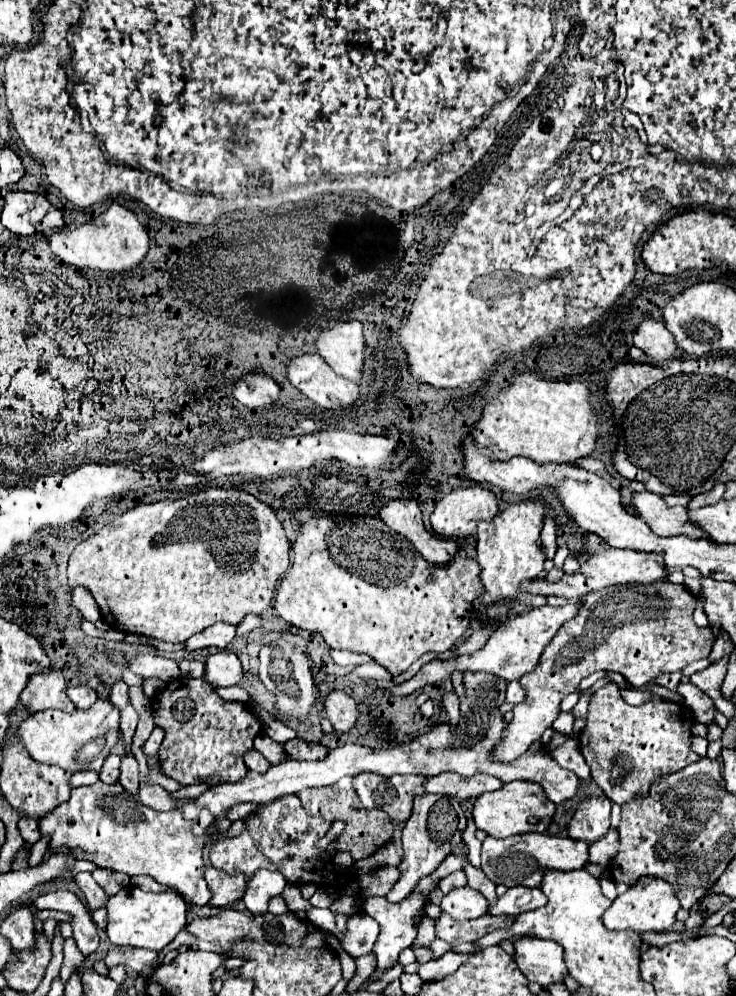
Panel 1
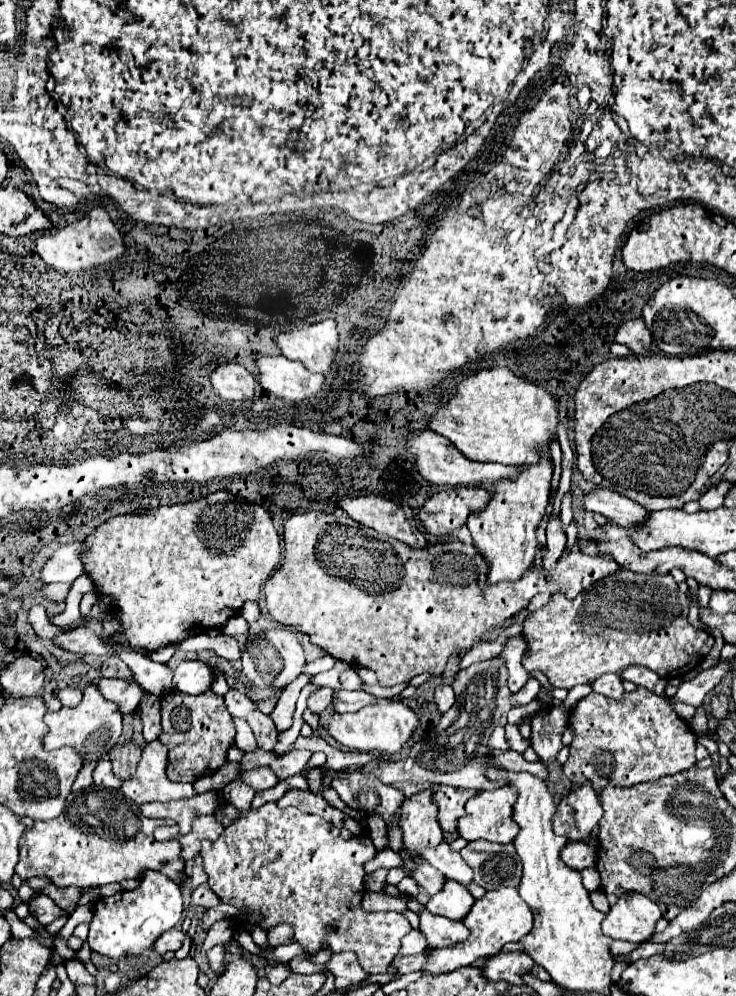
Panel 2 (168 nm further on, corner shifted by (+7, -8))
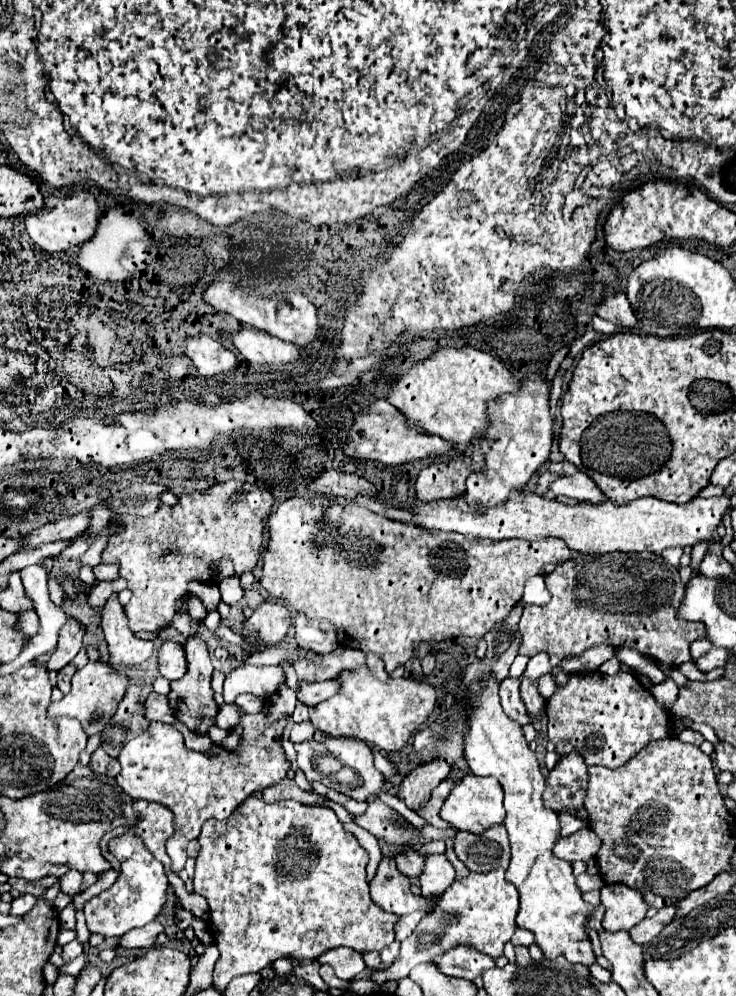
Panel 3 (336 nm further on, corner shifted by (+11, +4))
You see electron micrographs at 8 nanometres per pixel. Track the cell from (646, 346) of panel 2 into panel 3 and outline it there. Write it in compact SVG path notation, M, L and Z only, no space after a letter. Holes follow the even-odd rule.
M623 292L603 298L599 308L597 308L597 316L617 324L623 330L631 330L637 324L637 318L635 318L635 314L633 314L633 310L629 306L629 300L627 300L627 296Z

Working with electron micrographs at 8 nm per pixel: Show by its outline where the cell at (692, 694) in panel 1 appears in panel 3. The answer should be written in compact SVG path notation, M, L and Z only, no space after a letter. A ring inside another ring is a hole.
M593 646L587 648L583 654L571 656L569 660L565 660L565 664L559 664L559 668L565 674L573 674L573 672L581 672L581 670L597 670L607 658L613 656L613 648L609 646Z

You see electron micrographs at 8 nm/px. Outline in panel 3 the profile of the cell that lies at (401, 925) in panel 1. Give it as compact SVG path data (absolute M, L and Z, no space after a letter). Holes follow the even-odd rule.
M354 822L345 823L343 826L345 830L351 832L357 838L361 846L369 854L369 862L366 866L367 883L369 884L373 876L375 876L380 860L383 858L379 842L375 836L357 826Z

